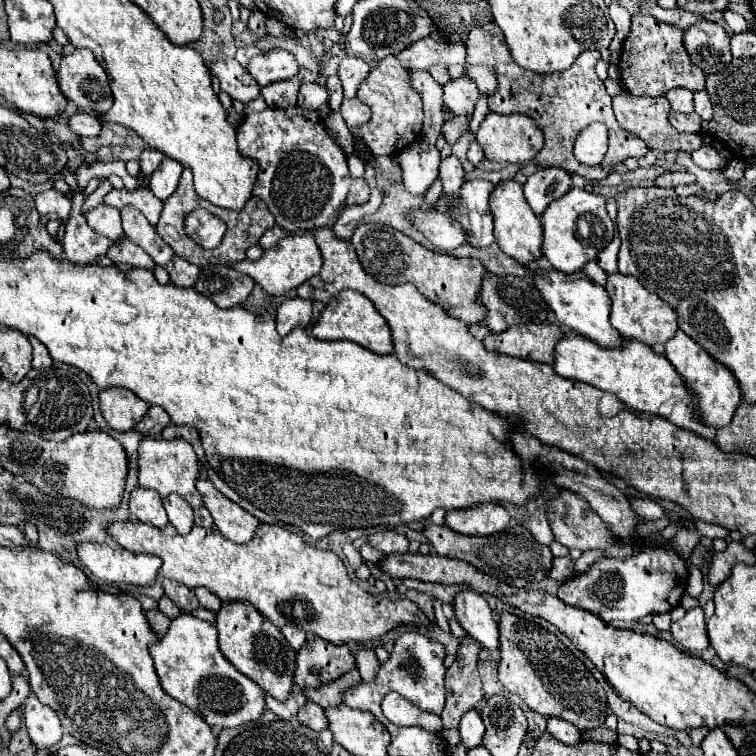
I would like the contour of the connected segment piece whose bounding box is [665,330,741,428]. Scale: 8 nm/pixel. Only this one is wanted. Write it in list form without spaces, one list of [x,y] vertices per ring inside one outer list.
[[[681,330],[673,336],[673,340],[669,340],[665,344],[665,358],[677,368],[677,372],[685,378],[687,386],[697,394],[703,422],[713,428],[729,426],[733,412],[741,402],[741,388],[739,388],[737,378],[733,378],[733,372],[729,368],[725,368],[721,362],[717,362],[715,358],[711,358],[711,354],[701,350],[701,346],[697,342],[693,342]]]

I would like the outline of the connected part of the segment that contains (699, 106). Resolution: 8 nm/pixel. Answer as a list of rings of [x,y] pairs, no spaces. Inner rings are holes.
[[[707,90],[695,92],[695,112],[697,112],[703,120],[709,120],[709,118],[711,118],[711,100],[709,100]]]

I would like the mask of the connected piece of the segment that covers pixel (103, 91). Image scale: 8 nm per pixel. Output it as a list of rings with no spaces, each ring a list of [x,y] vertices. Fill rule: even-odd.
[[[87,48],[63,56],[57,80],[65,98],[89,114],[105,114],[113,106],[109,78]]]

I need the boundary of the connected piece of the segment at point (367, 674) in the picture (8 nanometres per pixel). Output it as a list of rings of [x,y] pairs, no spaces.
[[[359,648],[357,656],[355,656],[355,662],[357,662],[357,670],[359,670],[359,674],[361,674],[361,678],[365,682],[375,680],[377,672],[379,672],[379,660],[377,660],[377,656],[375,656],[373,650]]]

